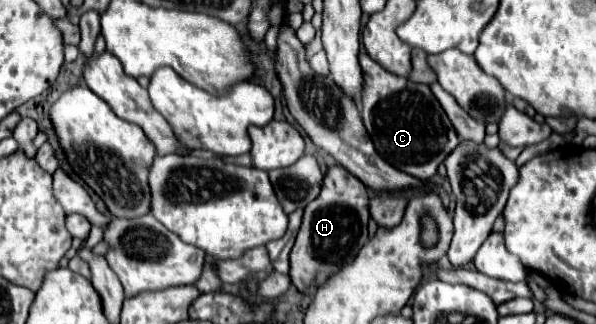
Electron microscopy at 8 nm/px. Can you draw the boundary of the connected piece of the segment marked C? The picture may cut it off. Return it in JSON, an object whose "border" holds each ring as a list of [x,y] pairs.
{"border":[[[359,55],[359,65],[363,71],[361,119],[377,153],[399,171],[421,181],[431,179],[441,161],[459,145],[459,137],[445,111],[441,111],[429,85],[387,73],[379,63],[369,59],[369,55]]]}

